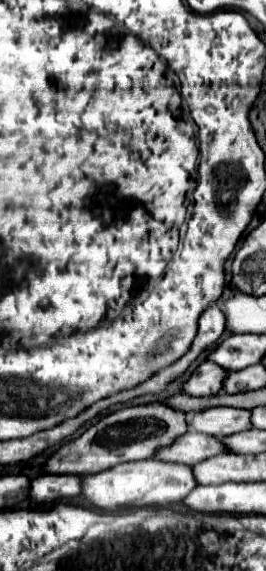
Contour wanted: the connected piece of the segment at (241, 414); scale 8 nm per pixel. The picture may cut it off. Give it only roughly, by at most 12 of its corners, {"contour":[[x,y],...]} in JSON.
{"contour":[[250,410],[196,412],[190,430],[228,436],[250,430]]}

